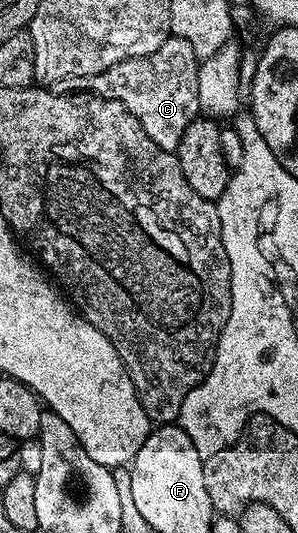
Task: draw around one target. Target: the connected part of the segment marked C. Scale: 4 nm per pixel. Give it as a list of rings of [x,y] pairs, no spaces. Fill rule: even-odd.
[[[170,36],[163,44],[159,44],[159,48],[155,48],[155,52],[151,52],[147,56],[123,60],[95,76],[71,76],[67,80],[59,80],[52,83],[51,89],[55,94],[92,92],[104,98],[119,100],[119,104],[123,104],[123,108],[127,112],[131,112],[131,116],[135,116],[135,120],[139,120],[139,124],[143,124],[143,132],[147,132],[147,136],[151,136],[151,140],[155,140],[155,144],[159,144],[159,148],[175,152],[179,148],[179,140],[183,140],[183,132],[187,129],[187,124],[191,124],[191,120],[198,117],[199,111],[202,109],[199,104],[198,69],[199,60],[195,56],[195,48],[191,48],[191,44],[187,44],[187,40]]]

